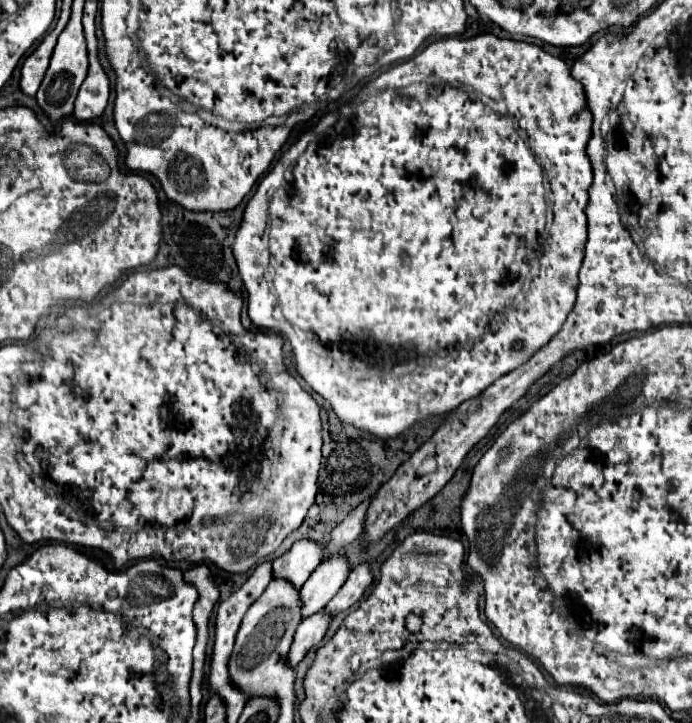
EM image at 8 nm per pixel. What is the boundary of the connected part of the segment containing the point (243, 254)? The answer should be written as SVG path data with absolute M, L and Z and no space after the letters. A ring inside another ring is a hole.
M490 33L472 39L462 39L462 37L438 39L410 61L380 75L380 79L376 79L372 87L364 87L360 93L366 93L368 89L372 93L368 93L358 103L350 105L352 111L350 117L338 115L334 119L330 117L322 119L310 133L300 137L300 143L296 143L298 149L296 163L292 161L294 157L288 157L288 153L284 153L284 157L278 161L278 167L264 179L264 183L258 185L256 193L246 205L234 241L234 257L242 281L248 289L248 315L252 323L260 329L276 329L284 333L284 337L292 345L296 371L304 377L304 381L332 405L332 409L344 423L370 431L378 437L398 437L402 431L410 429L420 419L430 415L442 415L458 407L458 403L476 397L486 385L500 379L502 373L520 367L530 355L534 355L542 345L546 345L560 331L562 323L570 313L570 307L574 305L574 289L584 259L584 243L586 243L584 207L588 203L588 187L592 183L592 167L584 149L590 139L592 115L586 109L582 85L570 77L570 69L562 59L548 55L536 45L498 39ZM481 93L484 93L484 99L479 101ZM306 137L310 137L308 143L304 141ZM544 182L547 188L547 206L544 199ZM547 208L552 209L554 221L550 227L548 241L540 247L538 239L546 225ZM540 249L542 249L542 257L540 257L538 277L530 281L530 287L520 303L510 303L514 301L514 295L520 295L522 281L528 279L528 275L532 273L532 263L538 257Z

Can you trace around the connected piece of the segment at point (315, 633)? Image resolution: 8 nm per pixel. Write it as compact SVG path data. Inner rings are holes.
M322 611L318 615L312 615L310 619L302 621L300 627L296 629L296 635L294 635L294 641L292 641L292 647L286 655L286 663L290 667L296 667L304 655L322 641L326 629L328 629L330 621L326 619L326 615L322 615Z

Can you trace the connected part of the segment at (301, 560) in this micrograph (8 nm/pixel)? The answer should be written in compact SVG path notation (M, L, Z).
M298 541L298 543L294 543L294 547L286 555L272 561L272 579L284 579L284 581L292 583L294 589L302 589L302 585L308 581L310 573L318 567L318 563L320 563L318 555L320 553L322 553L322 545L316 543L316 541Z

